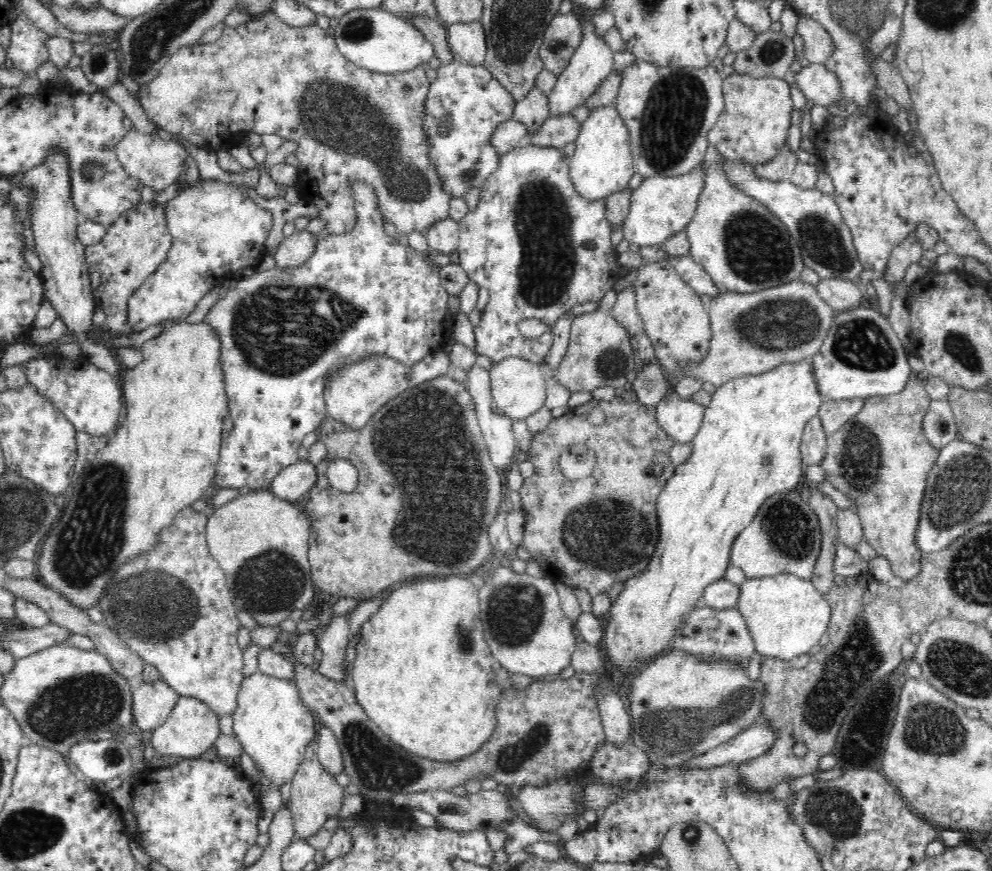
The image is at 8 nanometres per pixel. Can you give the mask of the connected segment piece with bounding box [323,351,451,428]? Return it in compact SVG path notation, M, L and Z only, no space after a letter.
M444 351L434 352L412 365L403 364L378 353L364 355L352 361L352 364L334 366L326 374L323 390L326 416L348 427L363 427L379 408L407 388L432 380L436 376L444 376L444 374L451 374L447 353Z

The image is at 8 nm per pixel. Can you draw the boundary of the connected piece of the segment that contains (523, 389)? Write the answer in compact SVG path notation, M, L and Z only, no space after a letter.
M517 358L504 359L499 364L492 364L489 374L494 402L510 420L526 420L531 414L545 406L547 386L544 372L538 363Z

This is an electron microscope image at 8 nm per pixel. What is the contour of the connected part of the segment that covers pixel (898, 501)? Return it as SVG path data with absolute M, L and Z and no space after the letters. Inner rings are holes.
M911 371L910 378L908 382L906 382L906 388L902 389L900 392L886 396L876 395L863 399L863 405L860 407L860 410L827 439L826 453L824 454L824 458L819 462L820 468L824 470L824 480L830 482L830 484L834 486L834 490L840 490L840 492L854 504L853 513L859 520L860 527L863 530L864 540L868 542L868 546L876 552L878 558L883 558L888 562L893 575L902 582L915 580L920 576L920 572L922 572L922 563L920 562L922 562L924 554L920 551L918 543L916 543L916 534L918 534L922 502L926 490L927 474L939 455L939 449L932 445L932 442L924 433L923 423L926 412L928 412L930 406L931 398L925 390L923 378L924 374L912 373Z

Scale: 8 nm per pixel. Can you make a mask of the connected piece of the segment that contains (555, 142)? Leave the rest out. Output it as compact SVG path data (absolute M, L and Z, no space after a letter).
M548 116L542 128L536 134L525 134L527 144L542 147L563 148L564 145L575 142L582 130L582 123L573 118Z

